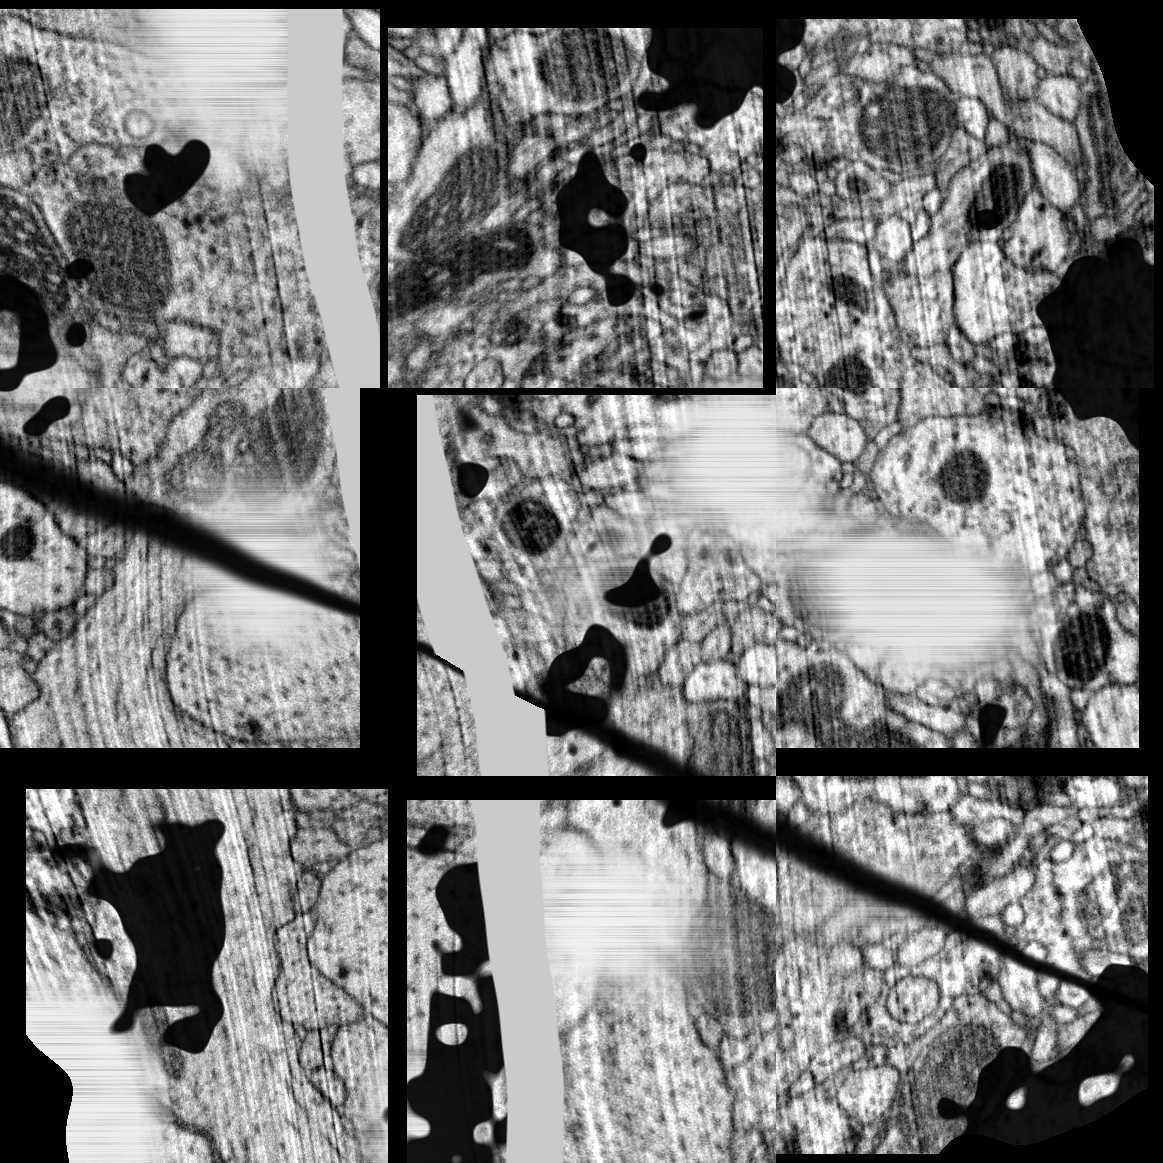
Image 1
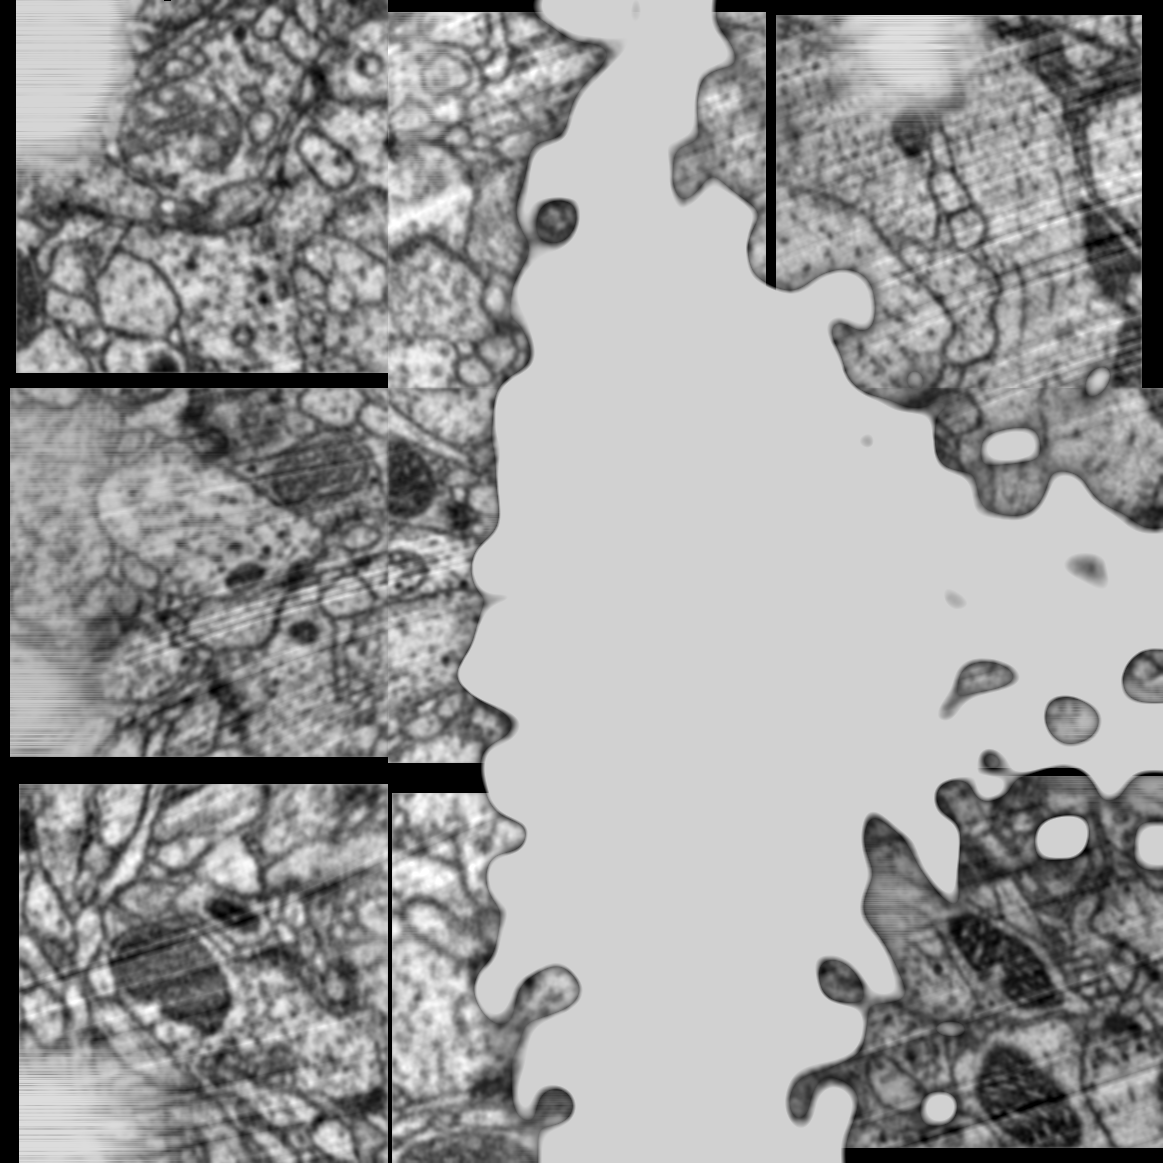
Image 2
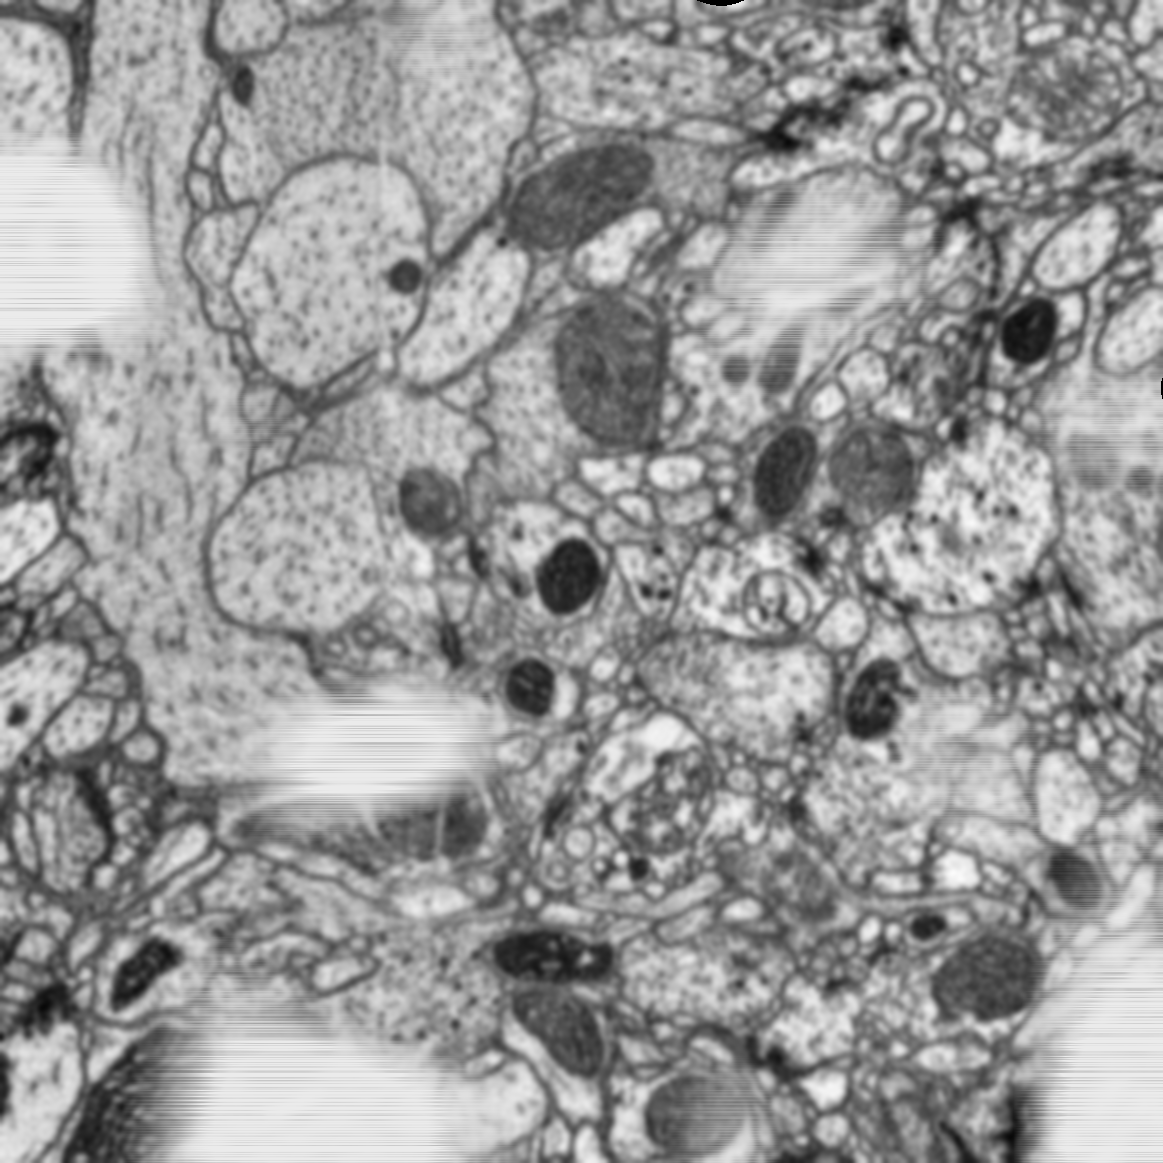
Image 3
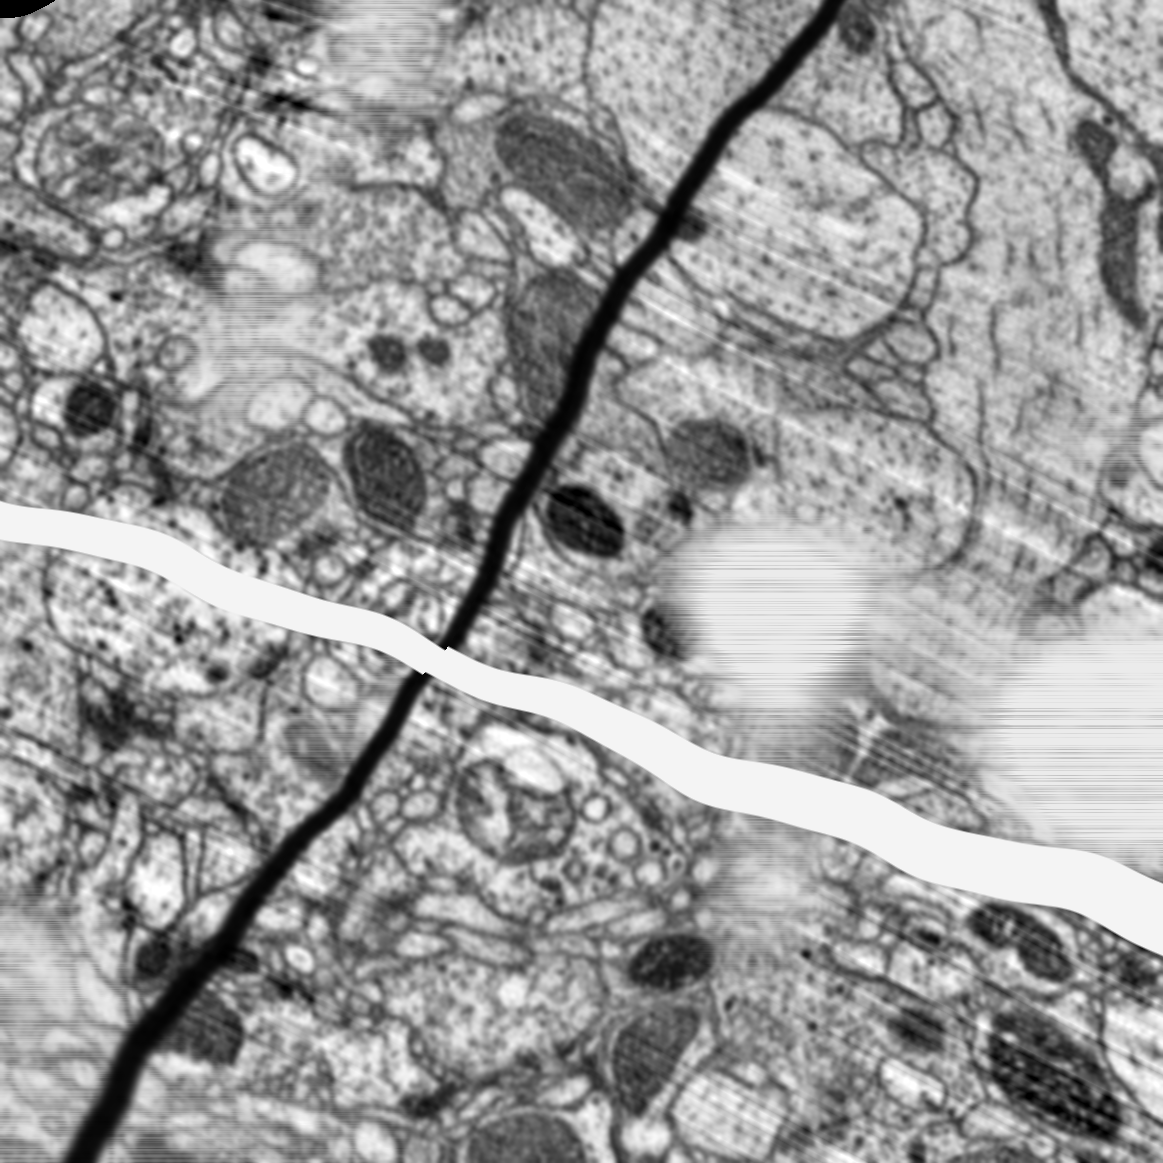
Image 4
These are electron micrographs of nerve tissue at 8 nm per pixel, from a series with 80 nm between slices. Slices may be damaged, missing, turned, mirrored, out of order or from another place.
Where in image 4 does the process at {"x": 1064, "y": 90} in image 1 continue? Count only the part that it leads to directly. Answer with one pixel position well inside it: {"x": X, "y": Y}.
{"x": 84, "y": 1072}

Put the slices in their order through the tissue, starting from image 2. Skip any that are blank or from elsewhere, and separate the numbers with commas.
2, 4, 3, 1

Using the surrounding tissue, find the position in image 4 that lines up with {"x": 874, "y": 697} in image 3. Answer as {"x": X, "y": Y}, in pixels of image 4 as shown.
{"x": 316, "y": 757}

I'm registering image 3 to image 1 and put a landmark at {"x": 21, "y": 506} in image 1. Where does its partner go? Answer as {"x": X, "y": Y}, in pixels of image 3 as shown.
{"x": 24, "y": 743}

